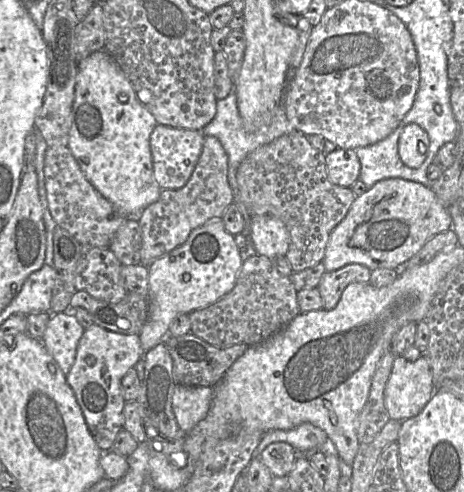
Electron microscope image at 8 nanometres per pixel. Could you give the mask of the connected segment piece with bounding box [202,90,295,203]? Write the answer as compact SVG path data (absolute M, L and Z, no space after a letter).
M231 91L226 98L217 100L216 115L212 121L203 128L202 132L205 136L215 136L218 138L228 155L228 182L234 196L234 203L236 203L238 193L236 173L240 163L249 153L259 146L267 144L282 135L293 132L294 130L294 126L286 116L285 107L281 103L278 105L273 120L268 126L258 130L257 132L248 133L243 128L235 91Z

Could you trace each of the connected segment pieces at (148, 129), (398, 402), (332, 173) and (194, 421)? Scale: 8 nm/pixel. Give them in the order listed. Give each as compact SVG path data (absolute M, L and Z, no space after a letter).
M97 50L78 62L75 99L71 112L68 148L91 185L127 219L140 219L140 213L155 203L162 189L155 180L150 148L150 136L157 121L139 100L132 84L113 56L106 50Z
M396 356L384 390L390 419L403 421L421 412L434 393L432 372L425 356L414 362Z
M336 148L325 156L328 179L341 187L351 187L358 179L361 164L354 149Z
M175 384L172 395L172 411L179 428L185 433L192 431L208 414L214 395L213 387Z

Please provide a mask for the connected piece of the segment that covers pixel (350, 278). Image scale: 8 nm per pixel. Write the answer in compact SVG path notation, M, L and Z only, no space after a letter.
M358 263L345 265L335 271L326 271L317 286L323 301L323 309L334 309L349 284L369 283L370 277L371 270Z

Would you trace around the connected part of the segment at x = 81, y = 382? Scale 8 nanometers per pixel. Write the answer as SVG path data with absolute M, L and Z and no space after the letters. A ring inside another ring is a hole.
M97 324L86 328L79 340L76 359L66 380L81 407L89 431L102 451L112 449L117 434L123 429L126 400L122 395L121 381L143 355L139 335L112 332Z

